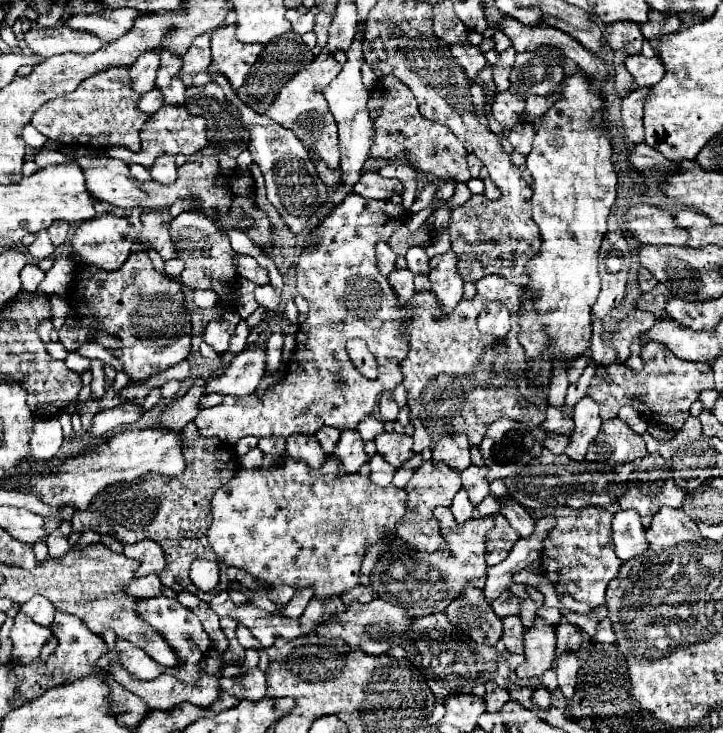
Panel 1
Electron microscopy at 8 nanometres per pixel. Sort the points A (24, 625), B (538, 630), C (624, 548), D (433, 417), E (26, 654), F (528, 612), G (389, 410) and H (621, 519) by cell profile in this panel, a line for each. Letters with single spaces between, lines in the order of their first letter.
A E
B
C H
D
F
G

